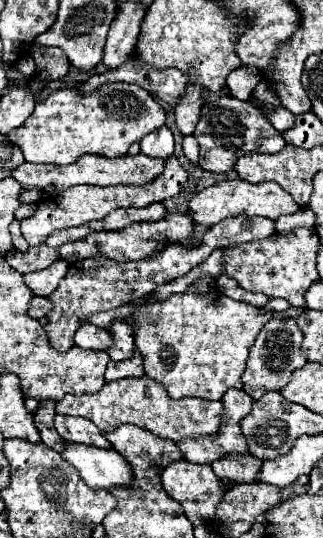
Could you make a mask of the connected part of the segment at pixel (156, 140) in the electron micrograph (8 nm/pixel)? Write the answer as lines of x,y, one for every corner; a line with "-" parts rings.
158,127
150,135
146,135
140,145
142,145
142,153
150,157
168,159
174,153
174,137
168,127

